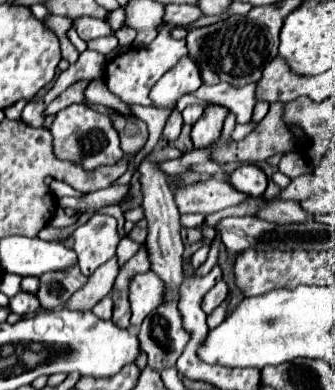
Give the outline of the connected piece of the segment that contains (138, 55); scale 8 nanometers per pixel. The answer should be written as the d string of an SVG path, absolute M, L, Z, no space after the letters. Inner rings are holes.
M164 24L158 30L158 36L144 48L130 48L128 52L112 58L106 64L106 72L104 72L104 80L106 86L112 94L116 94L122 102L126 104L140 104L140 106L152 106L148 94L152 90L152 86L164 76L164 72L168 72L178 60L180 56L186 56L186 40L174 40L170 36L170 32L174 30L174 24Z

